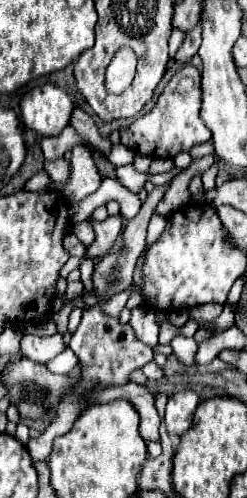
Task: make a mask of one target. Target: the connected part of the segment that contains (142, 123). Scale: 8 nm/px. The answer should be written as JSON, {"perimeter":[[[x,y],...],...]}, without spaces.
{"perimeter":[[[187,64],[179,70],[171,82],[161,92],[155,106],[139,116],[133,124],[121,128],[121,144],[125,144],[135,154],[143,154],[149,158],[175,158],[179,152],[189,152],[197,144],[205,144],[211,140],[211,130],[207,130],[205,122],[199,116],[201,102],[201,72]]]}

